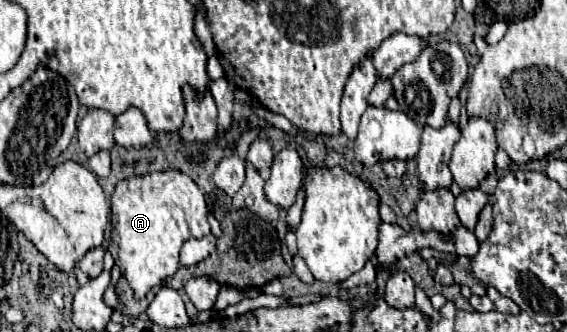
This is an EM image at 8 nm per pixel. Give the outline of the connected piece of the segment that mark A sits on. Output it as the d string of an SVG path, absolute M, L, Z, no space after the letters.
M178 169L154 171L142 177L118 181L112 193L112 241L118 245L118 261L136 299L172 279L178 271L178 251L188 239L210 233L204 193Z

